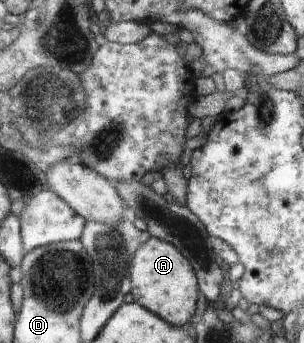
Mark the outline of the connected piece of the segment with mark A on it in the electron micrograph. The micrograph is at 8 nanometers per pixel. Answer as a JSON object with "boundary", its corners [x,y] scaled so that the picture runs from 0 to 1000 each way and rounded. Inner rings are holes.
{"boundary":[[[493,691],[447,735],[434,758],[434,863],[447,883],[477,892],[549,942],[599,950],[625,942],[645,910],[651,831],[625,761],[556,706]]]}

